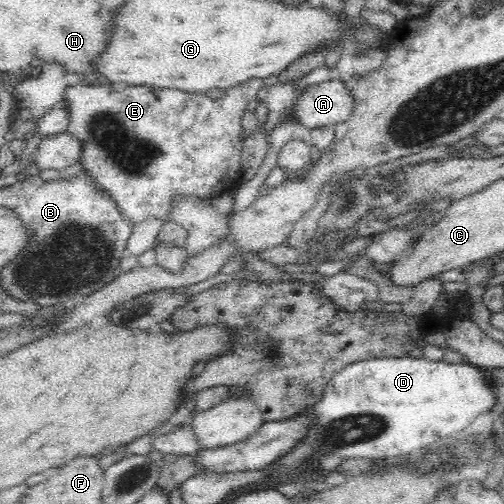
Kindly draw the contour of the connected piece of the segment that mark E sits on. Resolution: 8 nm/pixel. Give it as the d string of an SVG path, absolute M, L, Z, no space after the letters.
M261 78L247 80L225 90L224 96L217 100L212 100L203 93L184 92L174 88L152 88L151 86L113 85L110 83L100 85L68 85L64 93L63 100L66 101L66 109L70 111L70 122L65 132L72 137L82 141L82 158L80 165L84 168L84 174L90 175L94 179L95 185L105 192L118 205L121 215L128 221L136 225L146 218L159 218L170 221L170 210L174 206L174 200L178 196L193 196L193 198L211 198L214 195L232 190L241 180L241 152L244 138L242 138L242 117L246 111L249 100L256 100L258 91L265 89L265 84Z

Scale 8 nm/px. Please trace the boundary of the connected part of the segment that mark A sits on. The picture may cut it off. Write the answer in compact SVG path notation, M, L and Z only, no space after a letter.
M337 77L313 84L292 101L284 115L290 113L308 131L348 121L354 112L351 86Z

